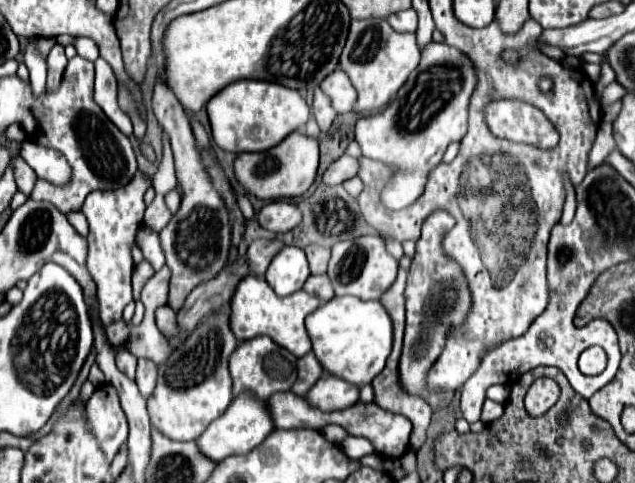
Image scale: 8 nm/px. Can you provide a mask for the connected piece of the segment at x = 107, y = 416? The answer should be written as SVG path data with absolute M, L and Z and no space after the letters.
M99 385L87 403L89 425L105 455L113 459L127 441L127 417L119 405L119 395L111 385Z

